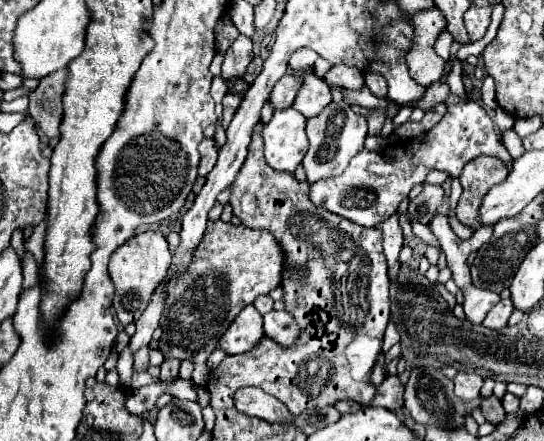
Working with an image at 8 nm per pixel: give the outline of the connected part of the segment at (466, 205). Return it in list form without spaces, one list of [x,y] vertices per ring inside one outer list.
[[[480,155],[468,161],[460,173],[460,183],[464,187],[462,197],[456,205],[456,217],[466,225],[476,225],[476,205],[480,205],[480,197],[488,193],[488,189],[508,175],[508,167],[490,155]]]

